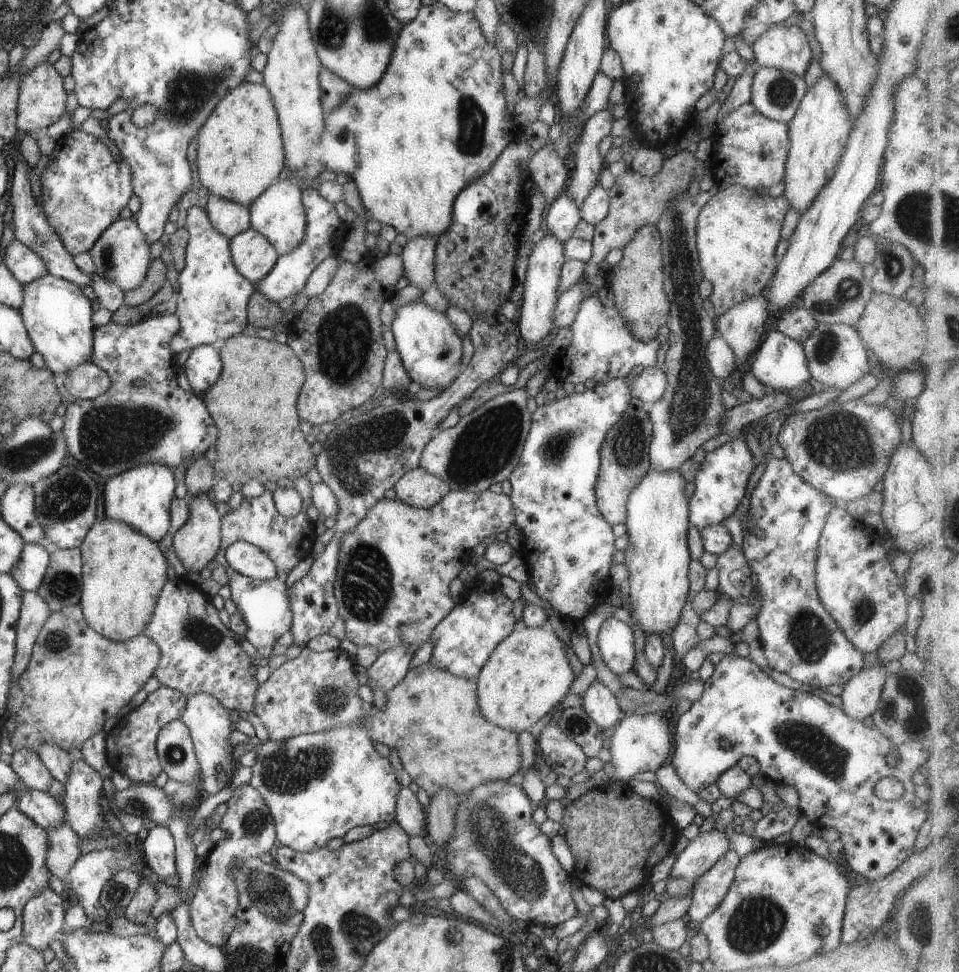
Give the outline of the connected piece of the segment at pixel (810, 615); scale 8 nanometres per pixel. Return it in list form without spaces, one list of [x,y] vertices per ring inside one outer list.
[[[769,456],[768,460],[765,460],[765,468],[763,468],[763,474],[759,476],[757,484],[755,484],[755,489],[751,494],[751,499],[749,500],[749,508],[747,514],[749,514],[749,524],[755,526],[755,530],[759,531],[757,533],[744,531],[743,534],[743,544],[741,546],[743,555],[747,560],[747,565],[749,565],[751,572],[755,573],[757,577],[757,594],[761,598],[761,606],[757,610],[757,615],[755,616],[755,622],[757,623],[757,629],[759,629],[759,635],[757,636],[761,648],[763,648],[763,656],[767,661],[767,666],[769,669],[773,669],[777,672],[786,674],[789,678],[797,681],[801,684],[809,684],[812,687],[819,687],[824,689],[831,685],[844,685],[851,676],[860,672],[863,668],[863,652],[860,652],[847,640],[842,631],[837,627],[837,624],[831,619],[831,616],[821,606],[814,589],[814,571],[815,571],[815,558],[817,556],[817,546],[818,539],[823,529],[825,518],[830,510],[837,503],[834,499],[829,496],[814,490],[811,486],[808,486],[803,480],[799,479],[799,476],[795,475],[795,472],[791,469],[791,466],[784,459],[775,459]]]

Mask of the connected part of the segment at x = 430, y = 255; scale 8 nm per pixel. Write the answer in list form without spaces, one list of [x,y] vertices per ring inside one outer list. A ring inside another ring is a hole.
[[[417,236],[402,248],[403,276],[423,293],[434,282],[434,254],[436,239],[433,236]]]

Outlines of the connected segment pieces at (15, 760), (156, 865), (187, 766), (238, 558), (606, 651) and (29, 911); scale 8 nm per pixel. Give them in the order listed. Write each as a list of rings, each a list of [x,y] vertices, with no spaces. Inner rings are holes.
[[[25,748],[13,750],[9,766],[21,779],[25,788],[47,791],[47,784],[51,782],[52,777],[39,761],[35,752],[29,752]]]
[[[153,826],[141,841],[140,852],[146,871],[157,875],[160,881],[176,874],[174,842],[167,827]]]
[[[179,719],[165,724],[157,734],[155,750],[160,768],[169,779],[191,782],[200,772],[187,726]]]
[[[244,541],[227,546],[224,558],[234,572],[253,580],[269,581],[276,576],[273,562],[259,548]]]
[[[621,615],[606,618],[597,632],[597,648],[605,666],[615,675],[631,671],[633,634]]]
[[[49,887],[31,896],[21,908],[21,941],[39,953],[48,948],[64,925],[63,901],[64,896],[55,894]]]

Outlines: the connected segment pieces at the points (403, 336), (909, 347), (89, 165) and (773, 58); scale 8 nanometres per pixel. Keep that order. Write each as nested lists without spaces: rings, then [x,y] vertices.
[[[419,300],[396,306],[391,320],[395,350],[401,356],[410,381],[418,387],[446,388],[461,372],[461,336],[449,324],[447,316]]]
[[[871,292],[871,297],[867,300],[854,327],[862,340],[864,349],[881,365],[898,371],[915,366],[915,362],[923,354],[925,347],[923,322],[921,310],[909,305],[903,297],[894,298],[889,294]]]
[[[79,128],[57,139],[48,159],[39,176],[42,212],[47,224],[71,257],[88,252],[134,194],[129,168],[121,158],[113,158],[99,138]]]
[[[770,25],[751,45],[753,60],[758,67],[793,72],[802,76],[809,66],[809,42],[798,26]]]

